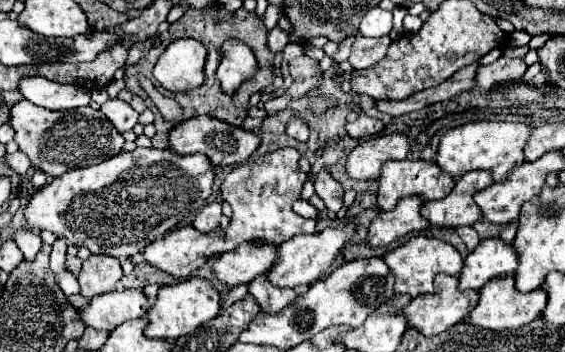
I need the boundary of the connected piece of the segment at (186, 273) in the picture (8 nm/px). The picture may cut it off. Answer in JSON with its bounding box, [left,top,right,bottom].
[143,148,317,280]

